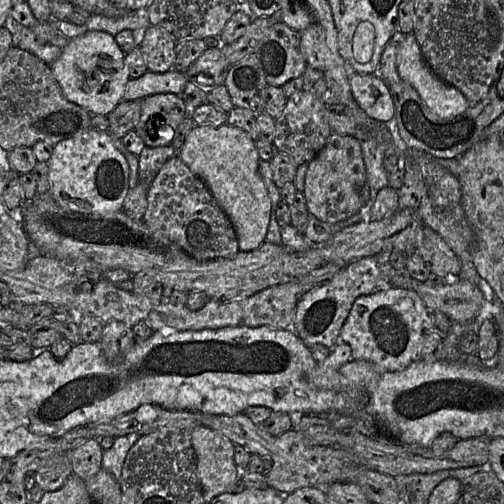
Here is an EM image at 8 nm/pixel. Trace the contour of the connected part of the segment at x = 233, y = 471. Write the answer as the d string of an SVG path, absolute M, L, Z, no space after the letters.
M207 426L195 427L189 436L196 455L197 474L204 502L209 503L220 494L233 492L234 484L241 475L241 468L234 460L235 444L223 434Z

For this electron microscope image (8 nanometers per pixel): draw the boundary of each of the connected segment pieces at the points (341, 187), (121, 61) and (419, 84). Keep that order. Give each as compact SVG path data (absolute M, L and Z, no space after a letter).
M333 133L323 148L309 162L304 196L309 213L327 223L337 223L360 212L366 205L361 191L367 182L360 141L349 135Z
M87 31L70 39L61 55L49 65L66 99L89 113L108 115L122 101L130 80L125 53L113 35L104 31Z
M413 33L407 34L397 46L397 70L400 78L411 85L432 113L441 119L451 119L464 113L470 103L454 86L441 80L427 65Z

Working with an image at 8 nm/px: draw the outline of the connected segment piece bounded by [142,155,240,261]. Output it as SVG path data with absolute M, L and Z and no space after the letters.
M178 155L164 163L149 186L147 209L142 221L152 232L176 243L197 260L231 258L240 251L230 219L206 184L191 172Z

